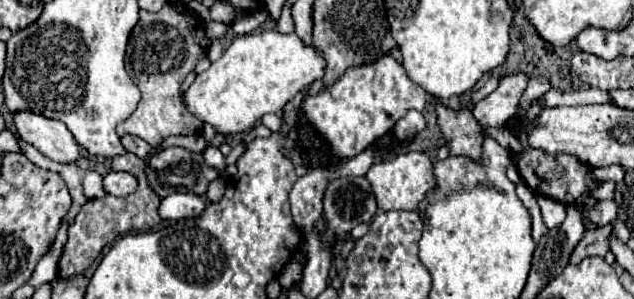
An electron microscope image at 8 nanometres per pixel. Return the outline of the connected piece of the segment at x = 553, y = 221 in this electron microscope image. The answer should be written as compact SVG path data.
M538 196L538 206L542 210L542 218L548 228L556 228L564 222L564 206L560 202L556 202L552 198Z

